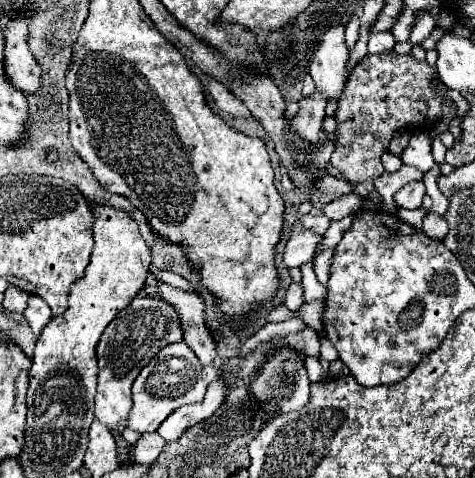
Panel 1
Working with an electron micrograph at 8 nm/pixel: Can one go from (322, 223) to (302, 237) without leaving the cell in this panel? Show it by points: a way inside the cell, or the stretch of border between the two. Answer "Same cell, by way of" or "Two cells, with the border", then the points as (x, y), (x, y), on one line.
Two cells, with the border (299, 221), (306, 228), (313, 230), (316, 234), (323, 235)

